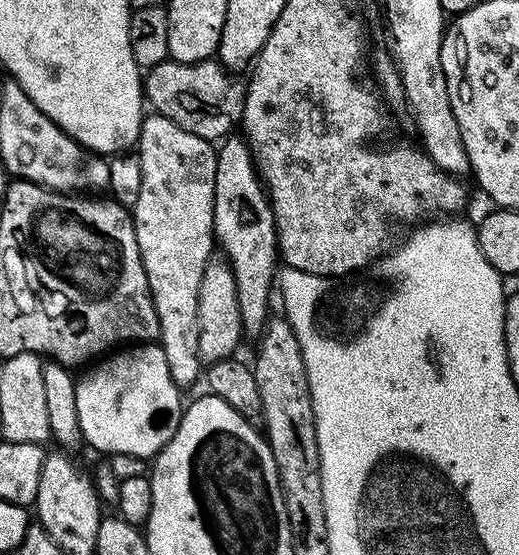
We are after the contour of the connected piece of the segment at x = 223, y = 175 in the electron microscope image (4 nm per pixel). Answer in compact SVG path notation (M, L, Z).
M226 138L216 148L213 233L216 246L225 250L222 251L224 258L228 259L235 273L244 334L257 337L271 318L269 290L272 287L274 290L275 276L279 271L277 227L273 224L273 210L265 194L265 184L257 174L257 164L253 162L253 152L244 138L233 138Z

